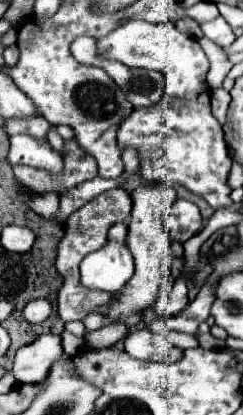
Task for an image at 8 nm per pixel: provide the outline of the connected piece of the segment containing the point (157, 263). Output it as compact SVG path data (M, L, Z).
M145 184L145 186L141 186L139 190L135 190L135 192L133 192L133 212L131 212L131 234L129 234L129 240L131 240L131 242L129 242L129 244L131 244L131 254L133 254L133 258L135 258L135 274L131 276L129 284L125 284L125 288L123 288L123 290L121 290L121 292L117 294L117 304L113 304L113 312L107 312L107 318L115 320L115 322L117 322L117 320L121 322L121 320L125 320L125 318L129 318L129 316L133 316L133 314L139 314L139 312L143 312L143 310L145 310L147 306L155 304L155 300L157 300L157 294L159 294L159 286L161 286L161 280L163 280L163 278L165 278L165 276L169 274L169 266L171 266L171 262L173 262L173 255L174 257L183 256L183 254L181 254L181 256L177 256L175 252L171 252L171 248L169 248L169 246L171 246L171 238L167 236L167 232L165 232L165 228L163 228L163 220L165 220L165 216L169 214L169 208L173 206L173 202L175 202L175 200L177 200L177 196L175 196L173 188L171 188L171 186L167 186L167 184Z

